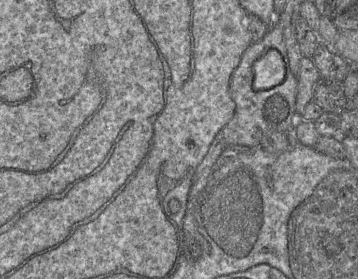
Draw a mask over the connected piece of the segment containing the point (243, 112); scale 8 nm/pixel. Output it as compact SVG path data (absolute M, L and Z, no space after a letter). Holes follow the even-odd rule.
M279 18L271 25L269 32L259 42L251 43L243 53L238 67L230 78L230 96L236 104L235 113L230 122L222 129L226 147L257 147L260 146L267 133L274 131L293 134L297 123L295 109L298 78L293 75L284 43L283 31ZM269 49L278 50L286 64L286 78L280 84L268 90L253 89L253 64Z

